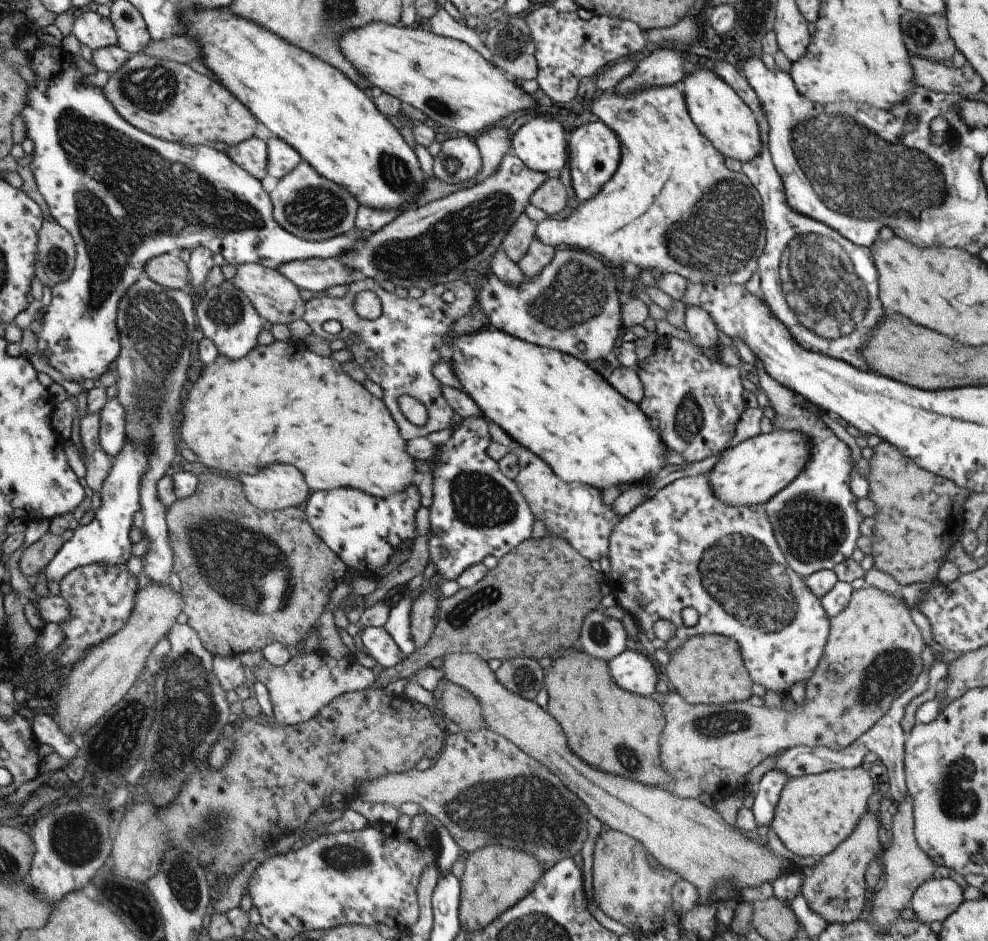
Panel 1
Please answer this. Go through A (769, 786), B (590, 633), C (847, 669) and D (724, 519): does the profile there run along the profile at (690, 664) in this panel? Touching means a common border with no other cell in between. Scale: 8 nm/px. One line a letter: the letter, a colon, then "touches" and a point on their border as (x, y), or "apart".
A: apart
B: apart
C: touches (705, 703)
D: touches (725, 636)

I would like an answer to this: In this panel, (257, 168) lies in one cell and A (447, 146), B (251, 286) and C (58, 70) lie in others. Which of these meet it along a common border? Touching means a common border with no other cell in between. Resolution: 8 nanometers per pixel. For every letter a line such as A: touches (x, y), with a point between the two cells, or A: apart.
A: apart
B: apart
C: touches (241, 167)

